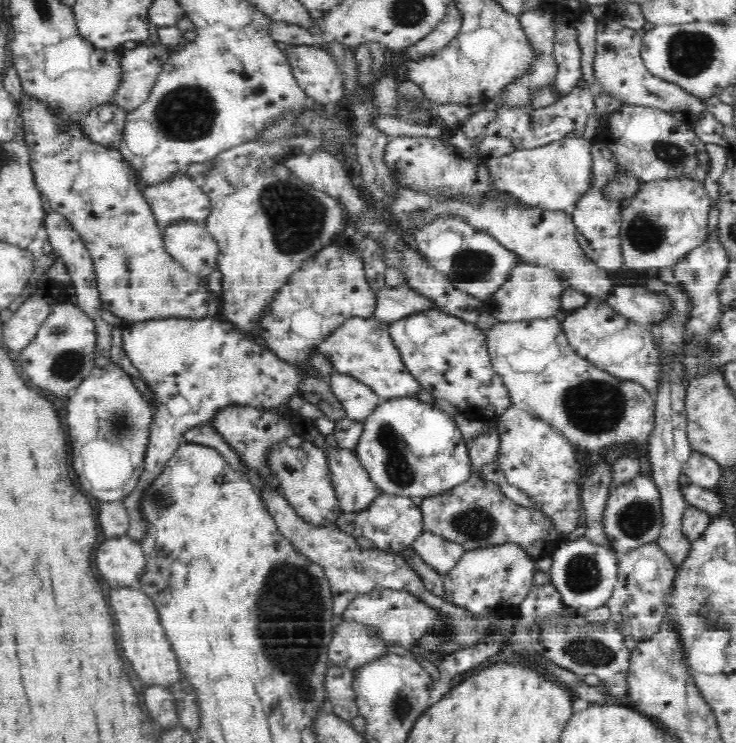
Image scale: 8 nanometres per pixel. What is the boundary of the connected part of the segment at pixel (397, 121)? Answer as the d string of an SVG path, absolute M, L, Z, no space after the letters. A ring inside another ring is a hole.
M387 113L378 117L375 120L375 125L379 126L380 130L390 138L403 136L436 138L436 136L442 135L443 129L447 129L440 118L431 125L418 125L418 123L411 124L406 118L394 116L394 114L388 115Z

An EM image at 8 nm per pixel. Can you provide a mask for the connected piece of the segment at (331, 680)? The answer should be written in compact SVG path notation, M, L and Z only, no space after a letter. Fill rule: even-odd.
M330 667L325 674L324 689L333 711L342 720L350 721L359 715L359 706L353 689L354 673L340 667Z

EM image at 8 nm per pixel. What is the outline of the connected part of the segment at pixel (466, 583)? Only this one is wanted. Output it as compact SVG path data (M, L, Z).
M512 544L465 552L454 568L442 574L444 600L470 615L470 619L476 620L486 618L487 612L495 614L504 609L516 608L521 617L529 620L558 618L566 606L552 585L533 586L536 565L540 570L550 572L552 561L549 558L537 562L530 560L520 547Z

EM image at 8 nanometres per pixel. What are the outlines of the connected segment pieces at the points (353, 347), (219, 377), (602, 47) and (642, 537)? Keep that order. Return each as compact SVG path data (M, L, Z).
M354 317L348 320L334 335L320 342L316 351L331 356L335 371L354 376L383 400L414 399L424 389L417 377L406 368L401 352L390 334L390 326L379 323L375 318L365 320Z
M219 317L202 320L154 320L123 325L121 339L123 351L147 386L146 396L152 411L142 472L134 490L123 502L129 522L126 536L134 543L142 544L149 538L153 527L145 515L145 496L158 476L169 467L169 460L173 458L174 452L185 442L186 431L206 423L212 413L226 404L249 404L266 409L288 402L299 391L301 381L294 367L286 366L286 363L274 358L270 351L263 350L254 338Z
M602 18L602 22L597 22L596 57L593 70L597 75L598 86L608 88L610 92L616 93L628 105L660 109L693 127L707 111L705 99L688 92L678 84L650 74L642 59L642 47L641 32L619 26L611 19L604 21Z
M638 474L626 482L615 484L609 492L602 510L602 518L598 523L602 525L602 531L609 543L608 547L616 550L618 554L656 543L663 525L663 512L661 494L653 476Z

